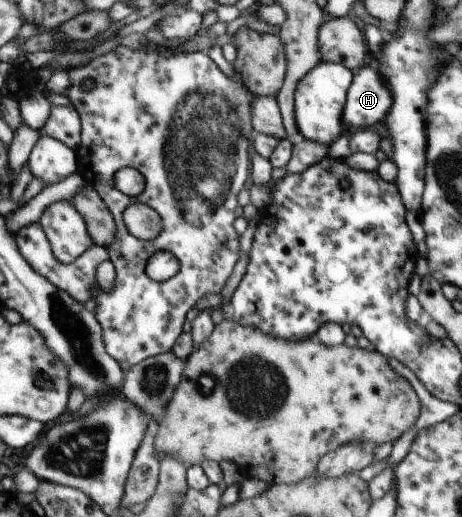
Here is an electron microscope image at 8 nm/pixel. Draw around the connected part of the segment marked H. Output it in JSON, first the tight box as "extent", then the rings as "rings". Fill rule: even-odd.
{"extent":[344,66,393,132],"rings":[[[365,66],[355,74],[344,105],[344,122],[351,132],[383,123],[393,99],[377,68]]]}

